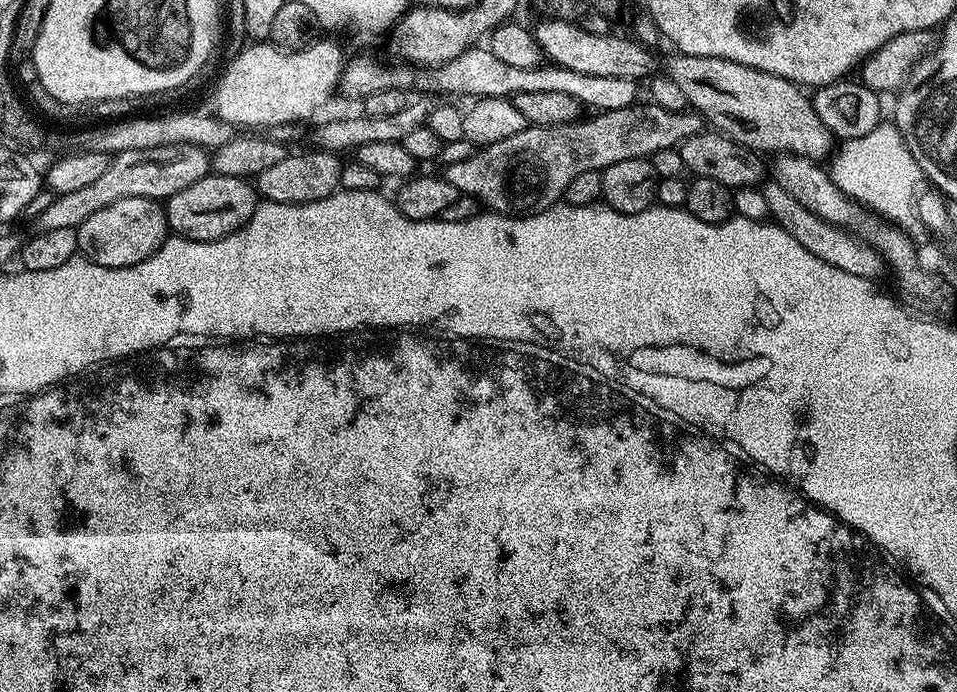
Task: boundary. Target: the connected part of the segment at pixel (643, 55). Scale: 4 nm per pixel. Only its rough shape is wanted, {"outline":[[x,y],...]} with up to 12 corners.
{"outline":[[545,19],[534,35],[555,67],[643,81],[639,39]]}

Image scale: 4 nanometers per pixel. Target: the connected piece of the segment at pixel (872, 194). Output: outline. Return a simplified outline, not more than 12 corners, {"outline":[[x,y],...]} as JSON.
{"outline":[[895,123],[843,141],[832,181],[896,226],[922,173]]}

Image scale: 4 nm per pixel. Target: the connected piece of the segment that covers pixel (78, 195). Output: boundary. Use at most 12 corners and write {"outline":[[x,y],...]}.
{"outline":[[193,144],[126,150],[91,186],[56,194],[31,233],[80,228],[122,198],[168,197],[209,175]]}

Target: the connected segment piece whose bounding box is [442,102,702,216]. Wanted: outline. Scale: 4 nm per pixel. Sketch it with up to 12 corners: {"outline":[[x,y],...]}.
{"outline":[[651,102],[529,126],[442,175],[501,216],[577,174],[683,144],[701,117]]}

